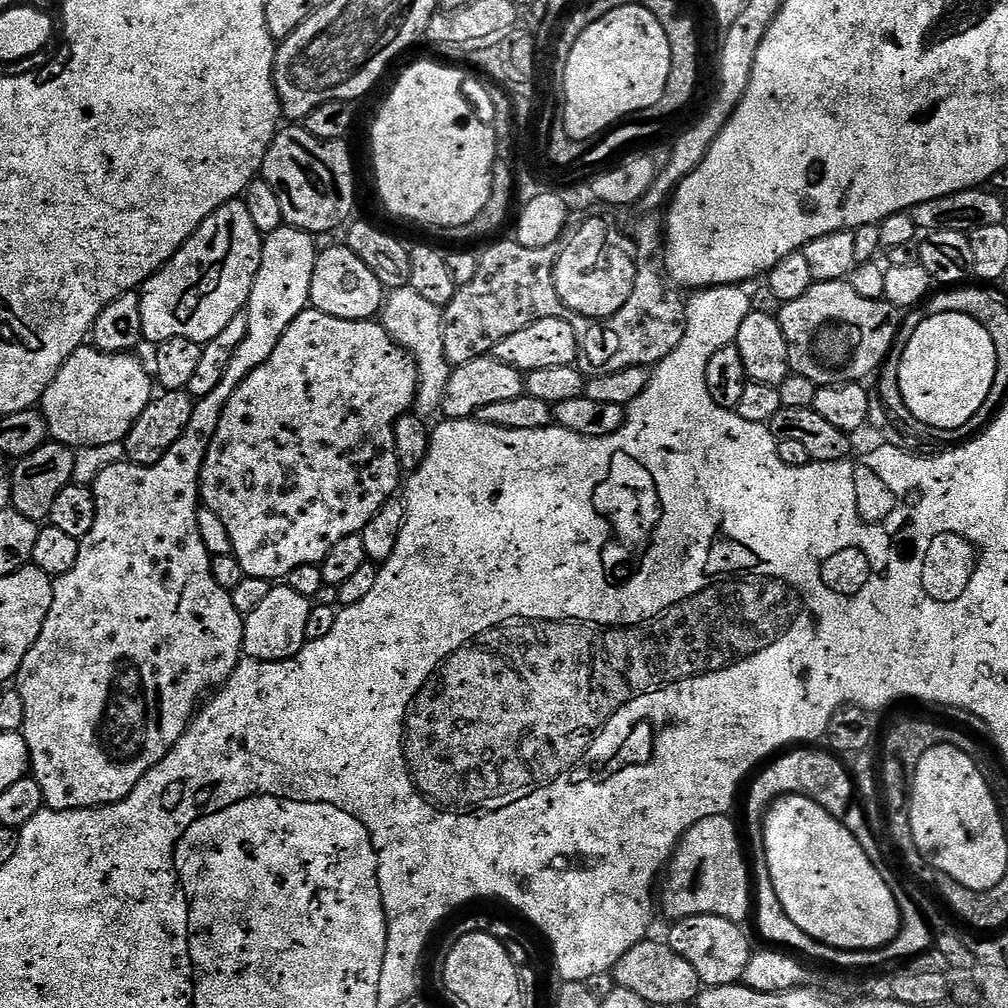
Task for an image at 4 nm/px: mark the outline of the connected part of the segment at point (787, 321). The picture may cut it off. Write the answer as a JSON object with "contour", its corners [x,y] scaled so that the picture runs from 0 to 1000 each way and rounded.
{"contour":[[[815,278],[788,300],[773,307],[772,316],[782,344],[782,363],[789,372],[804,375],[812,383],[818,381],[852,381],[860,373],[872,370],[876,360],[886,348],[895,328],[895,310],[881,298],[855,296],[847,289],[844,280],[837,278]]]}

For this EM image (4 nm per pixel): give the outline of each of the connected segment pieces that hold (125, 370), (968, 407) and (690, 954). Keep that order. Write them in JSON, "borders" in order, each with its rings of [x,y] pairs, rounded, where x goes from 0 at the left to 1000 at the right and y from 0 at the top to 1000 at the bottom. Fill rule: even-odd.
{"borders":[[[[80,343],[76,349],[58,367],[54,379],[44,388],[38,405],[44,410],[44,418],[48,424],[49,434],[57,440],[63,440],[72,446],[89,442],[109,442],[109,438],[122,438],[129,431],[133,419],[145,407],[147,400],[153,395],[153,373],[143,366],[138,352],[129,349],[100,349],[94,343]]],[[[945,308],[942,310],[925,310],[918,313],[915,320],[909,327],[903,329],[903,339],[895,342],[893,349],[893,366],[891,367],[891,383],[895,387],[895,395],[897,402],[903,407],[903,411],[907,411],[907,415],[912,421],[917,421],[921,425],[928,425],[930,430],[944,429],[947,425],[956,425],[972,408],[977,408],[980,392],[988,378],[988,348],[986,347],[986,335],[982,335],[982,331],[978,327],[978,323],[974,323],[966,315],[962,315],[959,310],[955,308]]],[[[682,909],[670,914],[666,919],[668,921],[661,929],[661,936],[667,939],[669,946],[677,946],[677,950],[681,950],[685,958],[688,958],[697,979],[707,980],[721,976],[733,976],[737,973],[740,954],[744,954],[748,940],[747,938],[742,938],[742,929],[737,925],[739,922],[735,918],[715,909]]]]}

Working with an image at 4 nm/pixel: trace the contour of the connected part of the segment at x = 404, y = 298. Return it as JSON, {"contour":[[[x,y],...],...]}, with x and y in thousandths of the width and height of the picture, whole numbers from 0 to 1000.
{"contour":[[[407,284],[391,286],[384,291],[379,307],[379,320],[389,338],[408,351],[416,368],[416,387],[413,390],[411,402],[412,412],[422,415],[434,412],[448,366],[441,353],[441,340],[438,339],[439,309],[435,304],[431,304],[431,300],[419,296],[419,292],[415,292]]]}

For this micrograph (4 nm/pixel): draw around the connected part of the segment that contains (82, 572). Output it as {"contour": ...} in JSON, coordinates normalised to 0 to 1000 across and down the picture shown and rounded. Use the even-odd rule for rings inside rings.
{"contour":[[[289,224],[277,226],[261,235],[260,256],[256,264],[256,272],[252,276],[252,284],[248,288],[244,307],[246,312],[244,336],[240,339],[240,343],[236,343],[236,347],[232,347],[232,355],[228,355],[228,363],[224,367],[220,379],[216,379],[216,384],[209,391],[204,391],[204,395],[191,400],[188,419],[185,423],[181,435],[177,435],[177,438],[173,438],[173,442],[169,442],[169,446],[155,460],[150,460],[147,464],[140,464],[138,460],[120,458],[101,466],[101,470],[97,470],[93,481],[95,490],[93,526],[89,526],[89,530],[85,530],[79,537],[77,558],[73,558],[73,565],[69,565],[69,569],[62,569],[53,574],[54,597],[50,597],[50,609],[46,609],[46,617],[42,621],[42,629],[38,629],[38,637],[34,637],[34,641],[30,641],[20,666],[14,672],[15,686],[22,688],[22,697],[26,700],[26,712],[22,725],[26,732],[26,740],[30,740],[30,752],[32,753],[30,766],[38,776],[38,780],[42,780],[42,792],[47,801],[54,804],[100,802],[106,798],[121,796],[121,792],[125,792],[129,788],[129,784],[133,784],[133,780],[137,780],[137,776],[141,776],[143,769],[153,760],[157,760],[157,756],[161,756],[161,752],[165,752],[165,748],[169,748],[171,741],[183,731],[187,719],[195,709],[196,699],[199,695],[229,673],[234,660],[240,654],[242,612],[238,610],[236,605],[232,605],[230,588],[224,586],[220,581],[216,581],[216,577],[212,577],[211,552],[204,546],[204,542],[200,538],[200,530],[196,530],[196,510],[200,500],[198,467],[200,466],[200,458],[208,446],[208,438],[216,427],[216,419],[220,415],[220,407],[224,403],[224,399],[228,399],[232,387],[236,387],[236,383],[240,383],[243,375],[252,367],[256,367],[256,363],[260,363],[260,359],[264,359],[264,355],[268,355],[268,351],[272,351],[272,343],[276,343],[276,339],[280,339],[280,331],[284,331],[288,319],[292,319],[292,315],[296,315],[296,312],[300,312],[302,307],[307,305],[308,280],[312,276],[312,264],[315,253],[313,238],[314,235],[311,231],[301,230],[299,226]]]}

